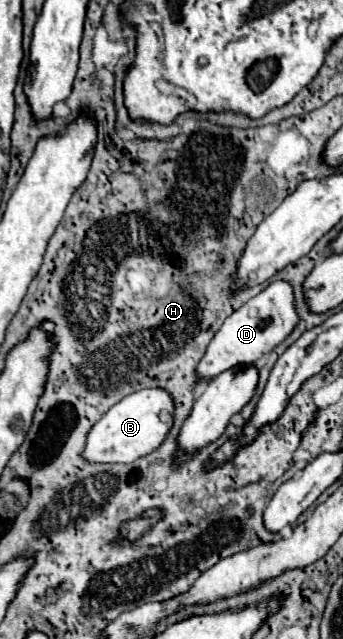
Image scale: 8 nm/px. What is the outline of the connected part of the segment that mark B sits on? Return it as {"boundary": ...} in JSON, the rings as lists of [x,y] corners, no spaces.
{"boundary":[[[142,389],[124,397],[88,431],[82,459],[88,463],[132,463],[152,453],[168,435],[172,427],[172,413],[172,399],[162,389]]]}

